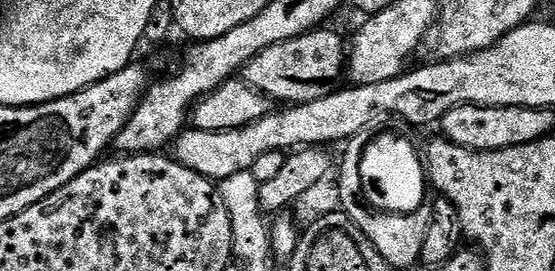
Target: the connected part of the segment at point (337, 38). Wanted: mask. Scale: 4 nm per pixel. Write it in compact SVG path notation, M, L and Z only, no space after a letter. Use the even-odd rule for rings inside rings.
M317 29L307 31L305 35L294 37L290 41L282 41L278 45L270 45L270 49L262 49L258 57L254 57L244 67L242 78L254 90L276 99L280 105L295 105L318 101L318 97L326 97L337 90L340 78L345 78L349 52L346 50L346 39L336 31Z

